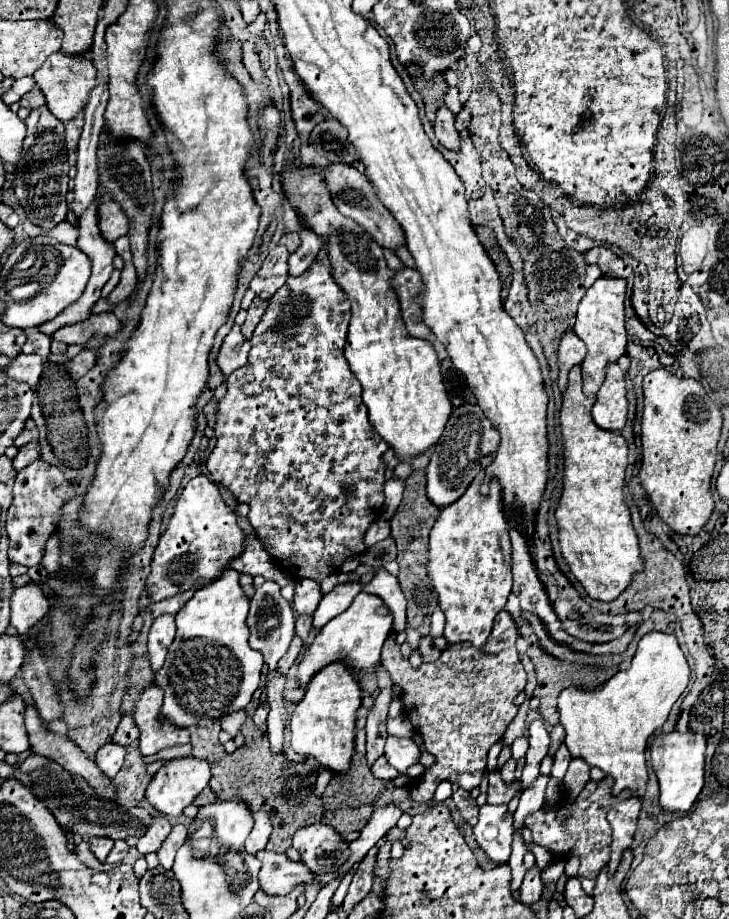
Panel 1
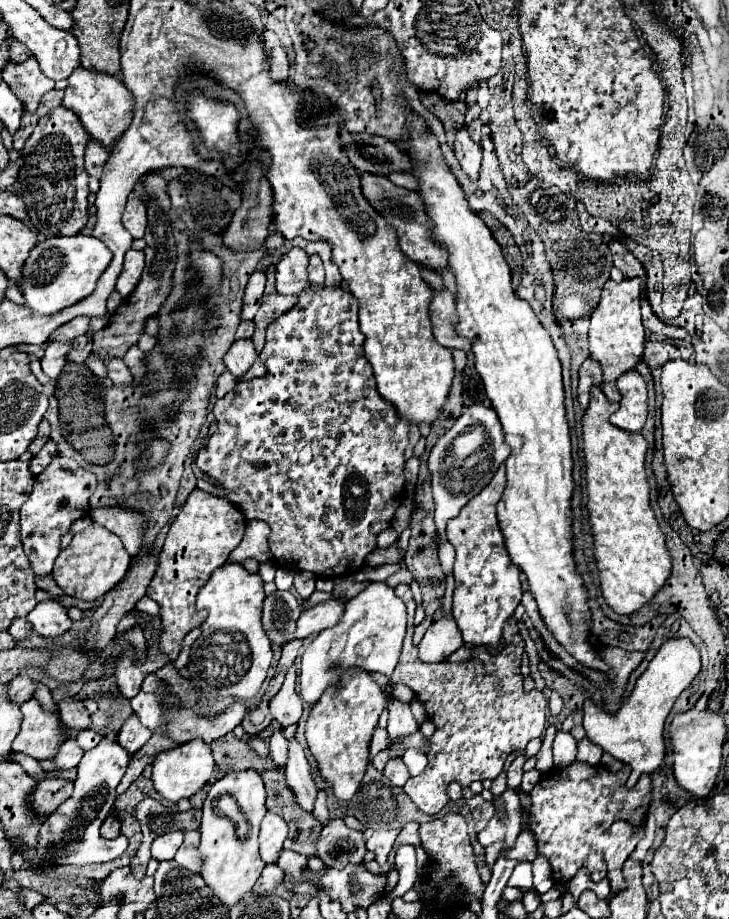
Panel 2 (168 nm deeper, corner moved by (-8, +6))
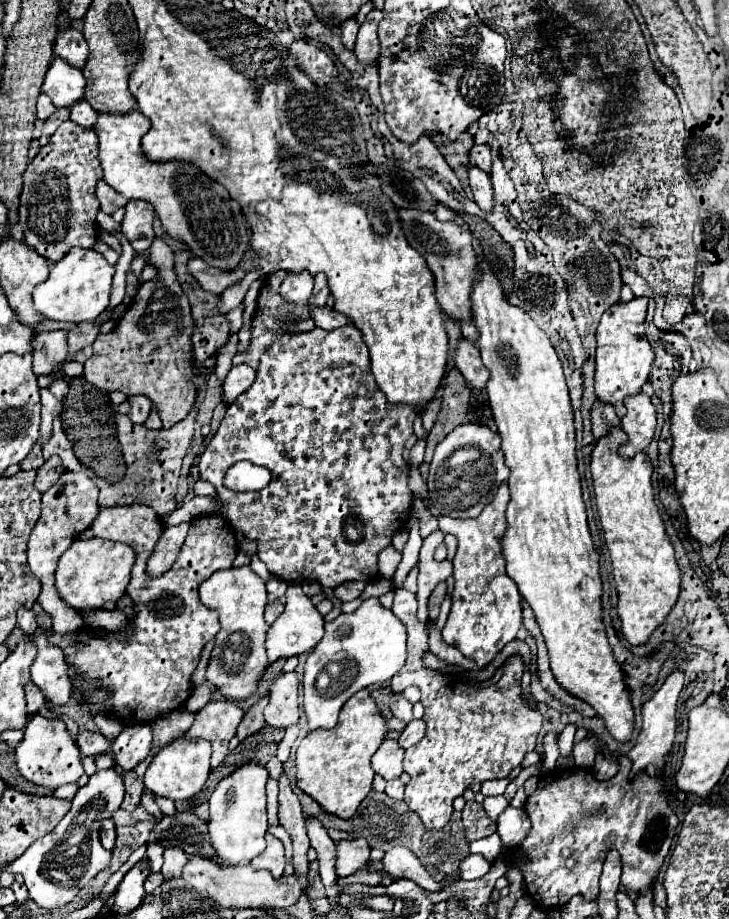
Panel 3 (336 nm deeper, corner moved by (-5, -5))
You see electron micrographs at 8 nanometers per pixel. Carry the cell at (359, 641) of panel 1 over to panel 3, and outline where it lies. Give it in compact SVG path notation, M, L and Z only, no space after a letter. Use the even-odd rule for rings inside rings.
M375 597L363 601L357 611L349 615L343 613L335 621L325 623L325 635L305 663L303 703L309 719L309 731L333 729L337 725L339 711L349 697L353 697L361 689L367 689L369 685L389 681L405 663L405 641L405 625ZM333 663L339 663L339 673L331 675L327 689L317 689L319 675L323 671L329 671Z

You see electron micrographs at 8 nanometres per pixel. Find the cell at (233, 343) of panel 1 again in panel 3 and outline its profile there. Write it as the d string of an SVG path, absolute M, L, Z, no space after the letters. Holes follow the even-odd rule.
M235 365L223 381L223 401L231 405L243 391L247 391L255 381L255 369L249 365Z

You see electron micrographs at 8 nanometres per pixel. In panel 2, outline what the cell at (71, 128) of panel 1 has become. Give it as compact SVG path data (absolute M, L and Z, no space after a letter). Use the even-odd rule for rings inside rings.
M90 138L88 144L86 144L86 152L84 152L84 168L86 168L86 172L90 176L94 176L94 178L100 178L106 158L108 158L108 150L98 140Z

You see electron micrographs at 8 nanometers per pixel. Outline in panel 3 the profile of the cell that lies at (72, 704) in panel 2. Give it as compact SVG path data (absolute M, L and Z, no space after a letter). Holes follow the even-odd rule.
M81 731L81 733L77 735L77 745L79 745L83 757L95 757L95 755L107 753L109 747L111 747L111 741L105 739L101 733Z

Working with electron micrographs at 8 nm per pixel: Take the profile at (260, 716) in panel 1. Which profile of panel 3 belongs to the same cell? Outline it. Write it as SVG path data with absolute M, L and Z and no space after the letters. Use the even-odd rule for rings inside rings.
M281 775L279 779L279 823L287 829L287 833L293 839L293 863L295 863L295 875L301 885L309 887L307 881L307 871L309 871L309 861L307 861L307 849L309 839L305 831L305 817L299 805L297 795L291 791L291 783L287 775Z

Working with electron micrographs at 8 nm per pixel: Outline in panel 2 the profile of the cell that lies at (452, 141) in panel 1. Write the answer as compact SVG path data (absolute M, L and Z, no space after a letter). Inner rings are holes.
M464 126L456 130L454 152L456 152L456 158L460 160L462 170L464 170L472 180L476 180L476 178L478 178L478 170L480 170L482 150L480 150L480 144L474 144L474 142L472 142L472 138L468 136L468 132L466 132Z

